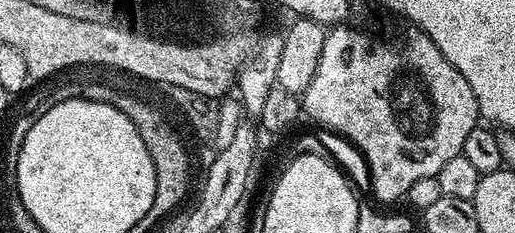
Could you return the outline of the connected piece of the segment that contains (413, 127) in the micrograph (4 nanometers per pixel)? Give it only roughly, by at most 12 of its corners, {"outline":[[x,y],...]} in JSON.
{"outline":[[419,30],[328,32],[302,112],[401,200],[482,113]]}

